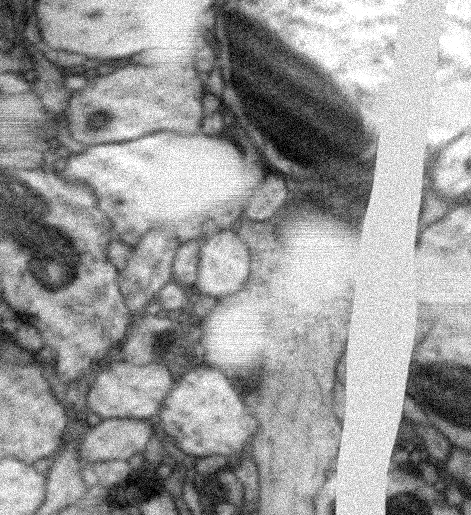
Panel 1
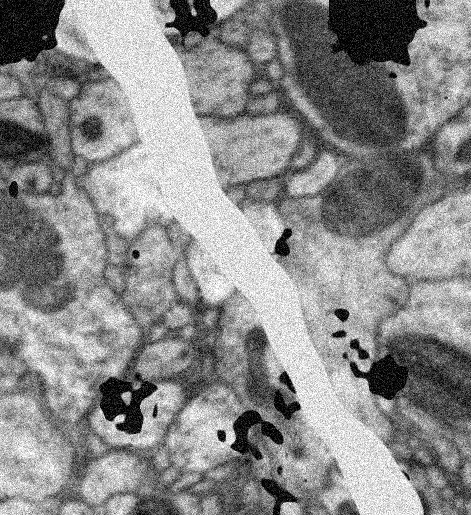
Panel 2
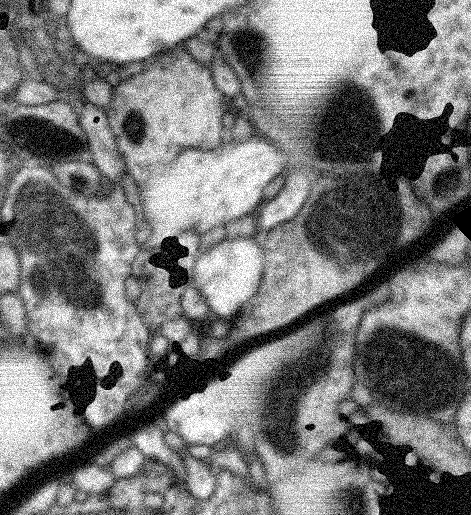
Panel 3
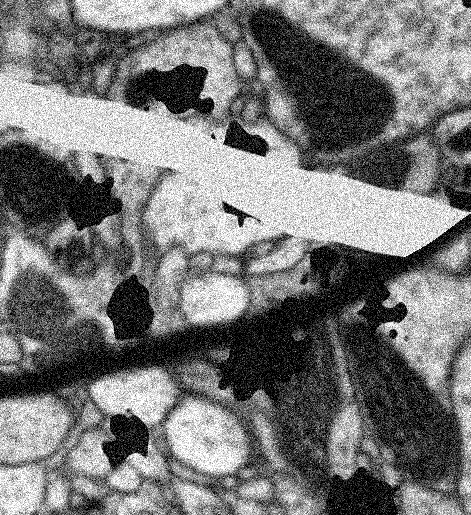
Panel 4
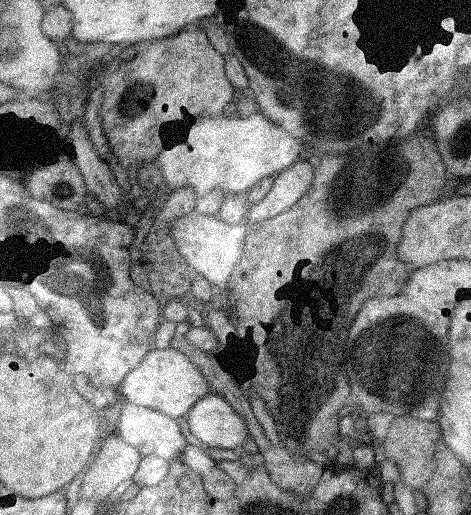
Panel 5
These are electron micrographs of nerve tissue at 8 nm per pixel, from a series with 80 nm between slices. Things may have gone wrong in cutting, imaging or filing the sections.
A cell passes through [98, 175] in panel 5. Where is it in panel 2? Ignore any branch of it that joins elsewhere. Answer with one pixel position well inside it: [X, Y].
[55, 112]

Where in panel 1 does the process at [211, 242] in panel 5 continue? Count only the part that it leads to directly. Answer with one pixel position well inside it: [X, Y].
[224, 270]

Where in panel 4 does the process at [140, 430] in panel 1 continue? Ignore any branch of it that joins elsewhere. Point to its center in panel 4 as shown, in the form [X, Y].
[97, 453]

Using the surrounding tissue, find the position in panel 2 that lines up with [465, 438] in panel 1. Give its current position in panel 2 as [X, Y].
[468, 434]

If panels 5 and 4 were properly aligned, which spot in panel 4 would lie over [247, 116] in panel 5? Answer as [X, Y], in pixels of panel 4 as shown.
[255, 113]

